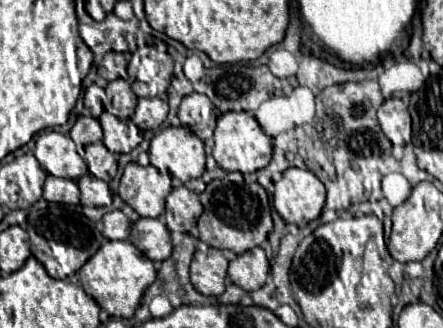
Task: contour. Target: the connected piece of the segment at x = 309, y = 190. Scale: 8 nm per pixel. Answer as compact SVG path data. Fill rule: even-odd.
M288 168L284 178L276 182L274 208L286 224L304 228L316 220L324 208L326 190L324 184L310 172L300 168Z

